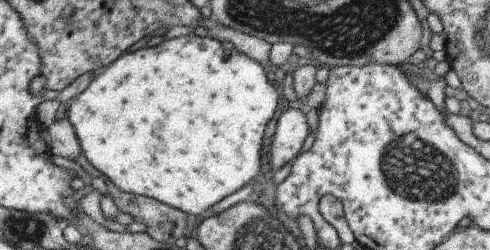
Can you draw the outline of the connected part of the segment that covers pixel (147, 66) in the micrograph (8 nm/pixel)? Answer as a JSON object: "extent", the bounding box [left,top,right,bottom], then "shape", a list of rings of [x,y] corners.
{"extent":[69,35,283,217],"shape":[[[189,35],[164,41],[161,45],[152,48],[145,47],[136,52],[130,52],[116,60],[114,64],[106,68],[103,74],[96,76],[91,85],[75,98],[69,111],[69,118],[80,136],[84,155],[96,169],[104,174],[110,184],[122,188],[128,194],[160,200],[160,202],[177,207],[196,217],[208,212],[224,198],[251,185],[252,180],[259,180],[262,177],[262,168],[264,168],[262,154],[264,154],[266,132],[268,132],[270,120],[276,116],[276,112],[280,108],[282,97],[283,92],[273,81],[273,74],[268,74],[266,68],[258,60],[246,55],[237,47],[228,50],[224,42],[210,35],[204,36],[204,38]]]}

